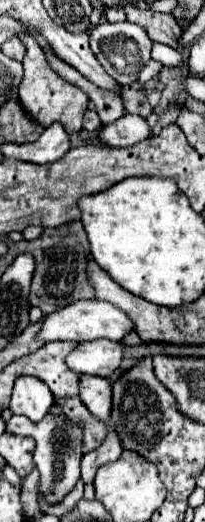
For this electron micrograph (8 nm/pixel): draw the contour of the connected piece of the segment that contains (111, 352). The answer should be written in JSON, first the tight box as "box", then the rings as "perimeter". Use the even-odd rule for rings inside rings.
{"box":[65,339,121,377],"perimeter":[[[93,339],[79,343],[65,359],[67,367],[75,373],[89,373],[107,377],[121,361],[121,343],[109,339]]]}

